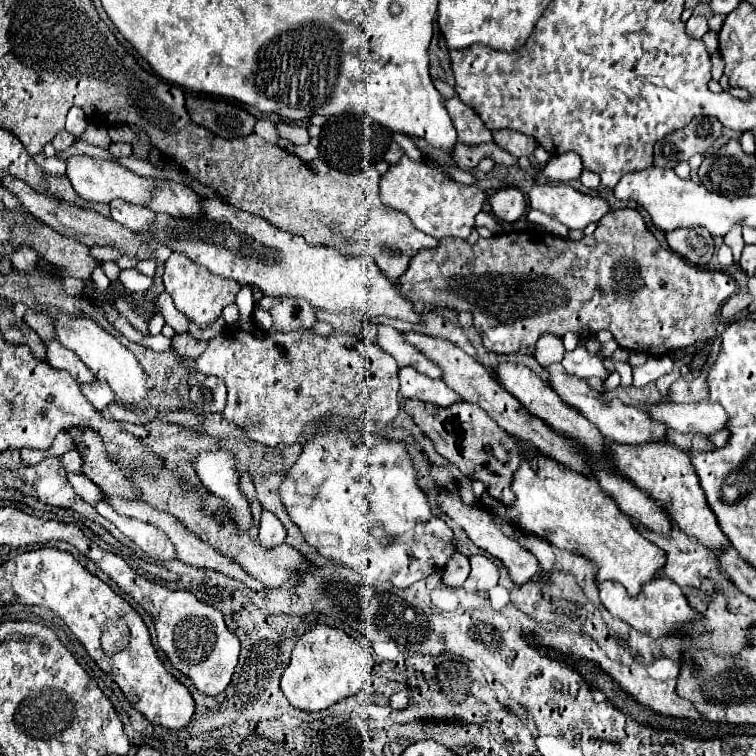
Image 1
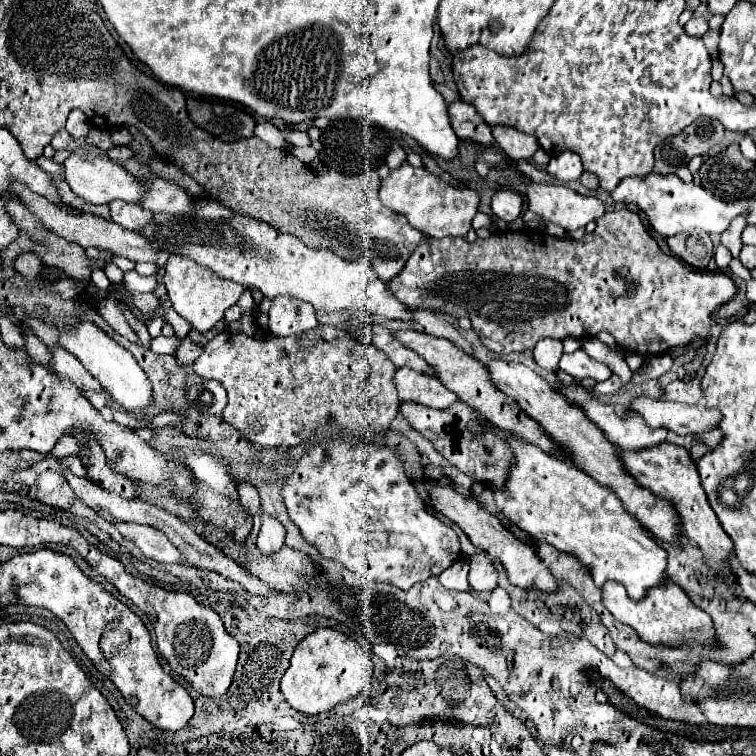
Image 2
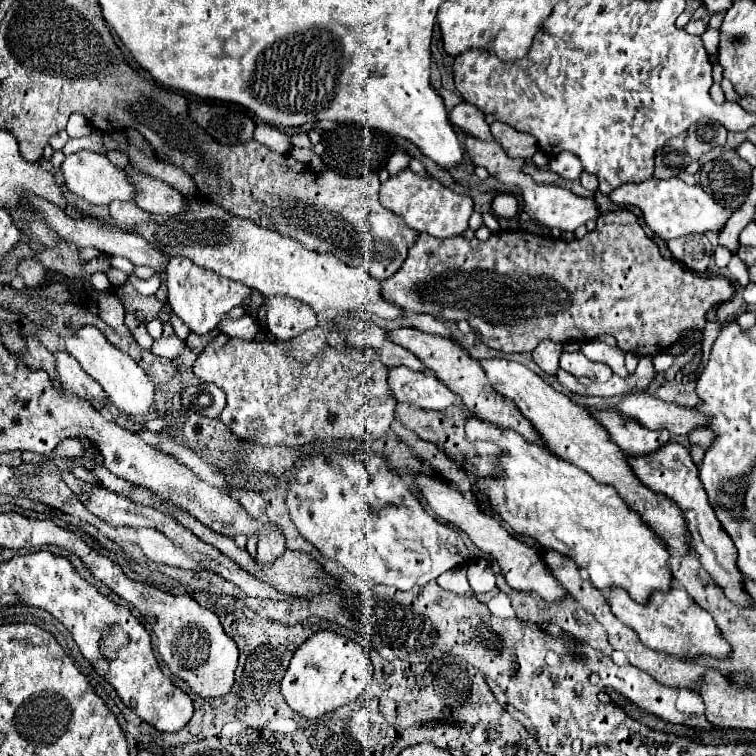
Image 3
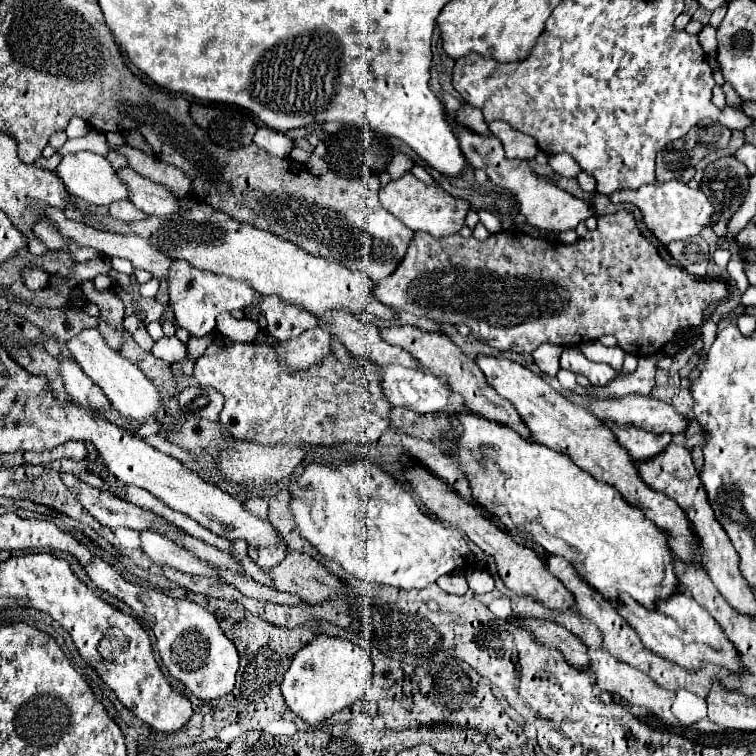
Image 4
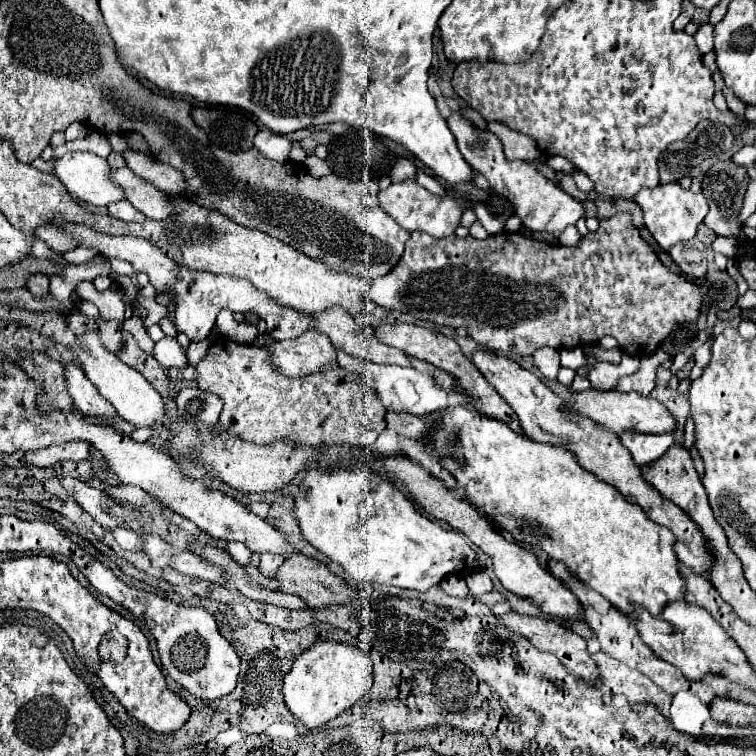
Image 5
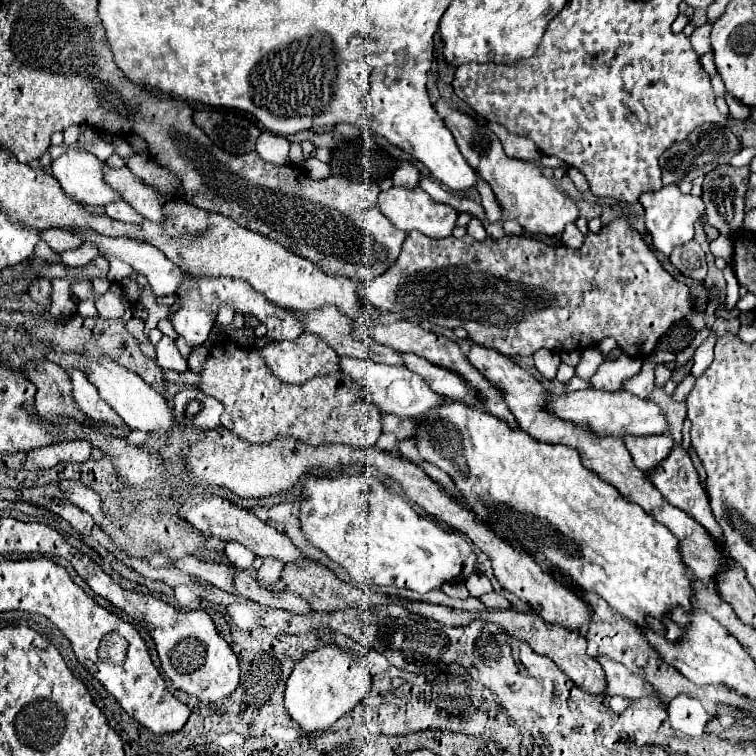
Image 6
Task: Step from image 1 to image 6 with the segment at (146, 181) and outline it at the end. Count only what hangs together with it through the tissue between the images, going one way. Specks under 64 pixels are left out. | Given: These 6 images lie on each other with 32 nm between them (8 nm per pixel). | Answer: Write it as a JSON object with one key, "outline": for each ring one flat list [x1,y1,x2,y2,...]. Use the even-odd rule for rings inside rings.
{"outline":[[66,150,52,162,52,174,62,184,64,192,78,204,106,206,120,200,120,192,104,180,106,162,90,152]]}

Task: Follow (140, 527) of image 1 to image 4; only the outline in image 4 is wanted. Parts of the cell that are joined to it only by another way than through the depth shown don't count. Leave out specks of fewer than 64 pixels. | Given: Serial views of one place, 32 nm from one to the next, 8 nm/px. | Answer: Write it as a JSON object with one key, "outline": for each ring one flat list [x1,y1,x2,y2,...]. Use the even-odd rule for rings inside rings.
{"outline":[[140,530,138,534,140,534,140,548,156,566,168,564,182,572,204,574,204,576,216,578,216,572,212,572,212,568,208,568,208,564,200,564,200,560,192,560,192,556,188,556,188,552,184,552,184,548,176,546,166,536,162,536,154,530]]}

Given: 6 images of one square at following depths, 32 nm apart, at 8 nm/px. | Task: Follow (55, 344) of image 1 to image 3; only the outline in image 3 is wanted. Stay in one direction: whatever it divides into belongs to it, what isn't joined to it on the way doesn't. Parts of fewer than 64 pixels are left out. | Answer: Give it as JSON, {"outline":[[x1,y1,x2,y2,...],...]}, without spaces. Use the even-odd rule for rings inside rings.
{"outline":[[62,350,56,352,56,372,60,376,60,382,66,388,72,388,72,392,76,392,80,398,104,400,104,390,100,388,100,384,82,370,82,366,72,354]]}

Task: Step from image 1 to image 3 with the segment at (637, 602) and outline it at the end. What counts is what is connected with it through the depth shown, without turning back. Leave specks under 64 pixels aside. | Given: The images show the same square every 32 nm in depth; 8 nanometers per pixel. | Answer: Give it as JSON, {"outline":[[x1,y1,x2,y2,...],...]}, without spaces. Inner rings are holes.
{"outline":[[610,586,606,592,606,602,612,610,612,614,628,624,642,640,642,644,650,646,652,650,668,652,674,656,684,656,684,654,708,654,716,658,728,656,728,644,724,644,724,638,720,636,712,616,704,612,690,596,684,592,680,586,672,586,668,592,654,592,648,602,636,604,628,592,620,586]]}

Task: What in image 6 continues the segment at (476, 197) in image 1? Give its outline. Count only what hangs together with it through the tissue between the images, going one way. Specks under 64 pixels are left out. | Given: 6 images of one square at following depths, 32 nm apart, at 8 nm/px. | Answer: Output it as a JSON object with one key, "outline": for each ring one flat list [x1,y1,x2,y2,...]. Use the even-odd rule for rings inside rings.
{"outline":[[392,186,386,192,380,192,380,210,394,222,396,228,404,230,404,232,412,232,418,230,422,234,434,239,442,239,450,236,452,230,456,228,456,220,458,220,458,210,452,208,450,204,440,204,436,202,430,194,426,194,420,186,416,188,406,188,406,186]]}

